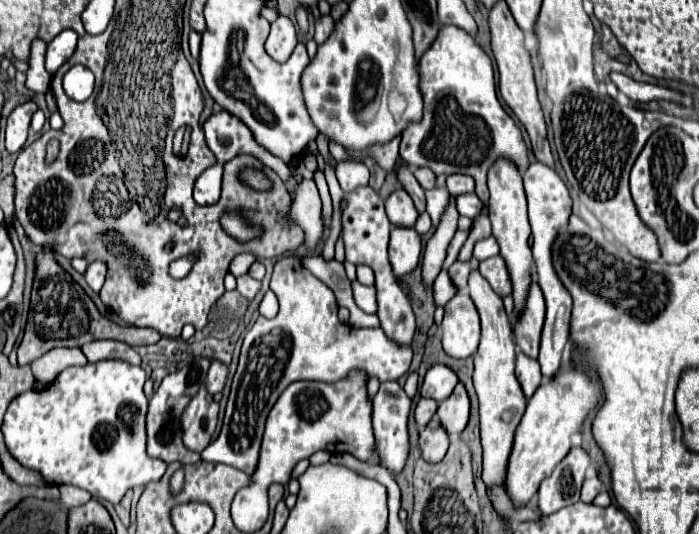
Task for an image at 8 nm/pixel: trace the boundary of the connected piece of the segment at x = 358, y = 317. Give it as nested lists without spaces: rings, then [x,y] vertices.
[[[356,303],[352,307],[348,307],[348,311],[350,312],[348,325],[352,325],[354,328],[374,328],[380,325],[376,315],[366,315],[366,313],[358,309]]]

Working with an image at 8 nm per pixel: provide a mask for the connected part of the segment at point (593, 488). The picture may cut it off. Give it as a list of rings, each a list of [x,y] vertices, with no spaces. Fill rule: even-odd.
[[[590,471],[586,481],[584,481],[584,485],[582,485],[582,501],[584,503],[592,503],[594,497],[600,493],[600,489],[602,489],[602,481]]]

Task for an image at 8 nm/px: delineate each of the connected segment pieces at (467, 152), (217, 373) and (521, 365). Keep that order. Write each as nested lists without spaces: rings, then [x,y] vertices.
[[[442,25],[438,39],[434,39],[430,51],[420,59],[420,75],[424,119],[422,123],[412,123],[402,135],[400,157],[412,167],[428,167],[436,175],[440,175],[442,169],[458,169],[458,173],[472,175],[476,179],[476,195],[484,201],[481,215],[487,215],[488,167],[500,155],[512,159],[518,169],[528,165],[520,129],[496,99],[492,59],[470,33],[454,25]]]
[[[215,360],[210,365],[210,371],[208,371],[208,379],[206,379],[206,387],[208,391],[214,395],[218,391],[222,391],[222,387],[225,386],[225,382],[228,376],[228,369],[226,365],[218,360]]]
[[[518,353],[518,357],[516,357],[516,377],[518,377],[518,381],[520,381],[522,389],[524,389],[526,399],[530,399],[534,395],[534,391],[538,389],[540,381],[542,381],[542,373],[540,373],[538,361]]]

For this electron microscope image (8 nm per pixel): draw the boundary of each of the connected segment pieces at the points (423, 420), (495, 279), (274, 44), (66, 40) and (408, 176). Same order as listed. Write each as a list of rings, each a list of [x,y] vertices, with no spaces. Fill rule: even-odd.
[[[420,399],[418,405],[416,405],[416,423],[418,423],[418,429],[426,427],[426,423],[430,423],[432,415],[436,413],[438,409],[438,403],[434,399]]]
[[[500,255],[482,261],[480,263],[480,273],[490,283],[490,287],[494,289],[494,293],[498,293],[500,297],[512,295],[510,273],[506,271],[506,261]]]
[[[280,15],[272,23],[272,29],[270,29],[270,35],[268,35],[268,41],[266,41],[266,53],[274,61],[284,63],[292,55],[296,43],[298,43],[298,39],[296,39],[296,25],[288,17]]]
[[[72,29],[62,31],[58,37],[54,37],[46,47],[46,71],[54,75],[60,65],[64,65],[76,51],[78,35]]]
[[[400,167],[398,169],[398,179],[402,183],[402,187],[410,193],[410,197],[414,199],[414,205],[418,209],[418,213],[424,213],[426,211],[426,197],[424,197],[424,189],[422,185],[414,179],[412,171],[408,167]]]

